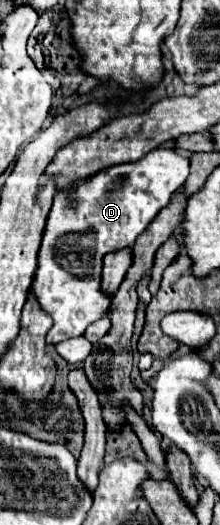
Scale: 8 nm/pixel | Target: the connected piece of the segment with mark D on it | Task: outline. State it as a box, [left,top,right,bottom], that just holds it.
[32,149,190,345]

